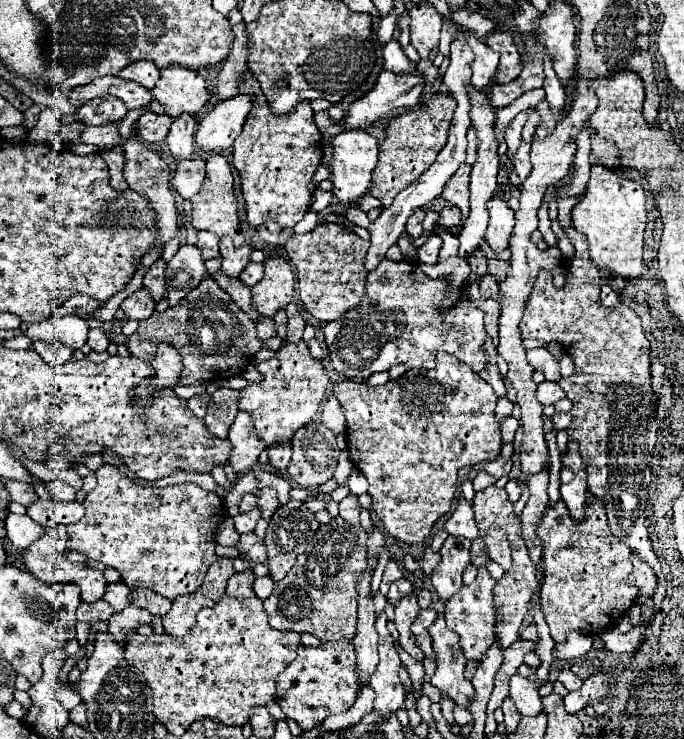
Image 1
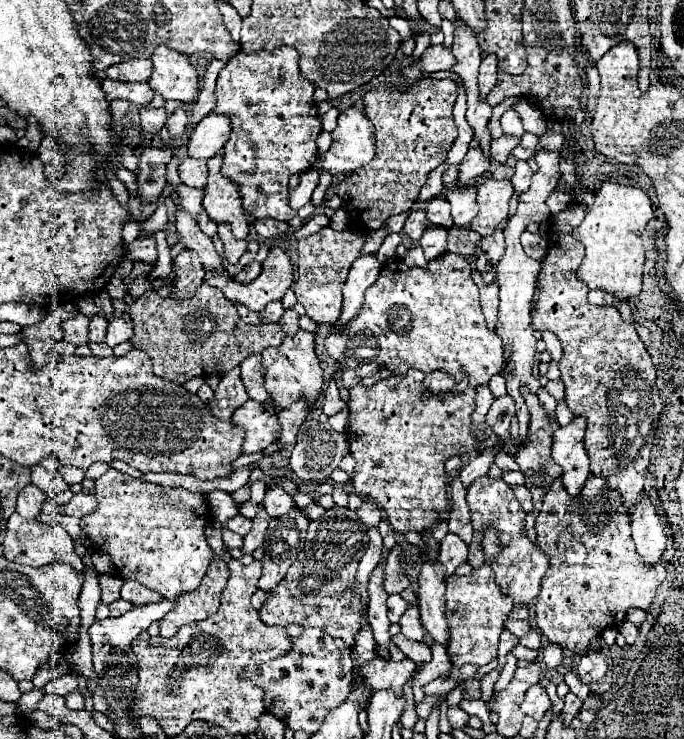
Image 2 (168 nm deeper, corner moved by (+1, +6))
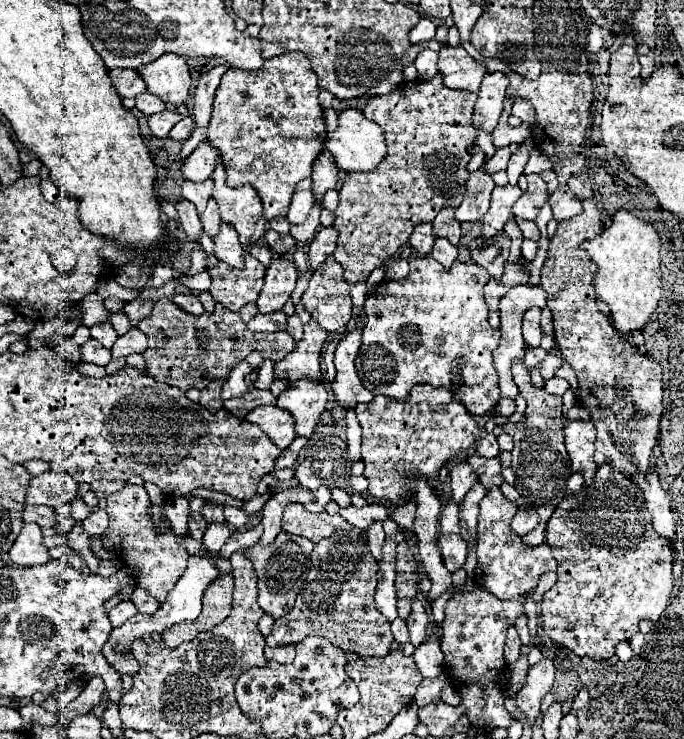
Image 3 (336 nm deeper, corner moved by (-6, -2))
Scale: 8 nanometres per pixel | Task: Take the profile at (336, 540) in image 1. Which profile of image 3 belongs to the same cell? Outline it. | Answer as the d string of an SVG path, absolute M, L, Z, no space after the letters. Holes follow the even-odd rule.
M345 530L331 534L329 538L315 544L315 550L311 554L311 564L313 564L311 566L313 570L307 578L307 584L297 594L293 610L289 614L285 614L283 618L275 620L273 632L265 640L267 646L271 646L271 648L293 646L293 644L299 644L301 640L305 640L307 636L323 636L323 638L331 640L337 648L341 648L345 652L355 652L363 658L367 658L367 656L387 656L391 652L393 634L389 630L389 622L385 620L385 616L381 616L381 612L377 610L375 600L373 600L379 566L369 552L367 534L355 536L353 532L345 532Z

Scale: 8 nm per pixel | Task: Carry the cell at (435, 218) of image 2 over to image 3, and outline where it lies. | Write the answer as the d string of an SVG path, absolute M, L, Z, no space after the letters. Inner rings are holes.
M443 208L437 218L433 220L433 232L439 238L447 238L451 244L457 246L459 242L459 220L451 208Z

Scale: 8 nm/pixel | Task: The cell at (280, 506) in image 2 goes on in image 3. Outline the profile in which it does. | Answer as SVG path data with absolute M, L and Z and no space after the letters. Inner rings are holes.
M289 504L285 508L285 514L283 514L283 530L289 532L289 534L305 536L313 544L317 544L319 540L327 538L335 530L355 530L355 532L361 534L359 528L351 526L349 522L345 522L339 514L335 514L335 516L329 516L327 512L311 514L301 504Z

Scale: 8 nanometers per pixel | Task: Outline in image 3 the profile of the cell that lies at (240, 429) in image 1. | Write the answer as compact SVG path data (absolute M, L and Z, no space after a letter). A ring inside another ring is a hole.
M259 406L245 418L257 424L281 450L295 440L295 420L279 406Z

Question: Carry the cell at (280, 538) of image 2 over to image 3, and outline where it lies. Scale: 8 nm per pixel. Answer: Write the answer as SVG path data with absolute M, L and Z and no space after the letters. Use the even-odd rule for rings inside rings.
M281 532L269 546L255 544L249 548L247 556L253 560L255 572L259 576L259 606L265 610L265 614L273 616L275 620L281 618L289 608L295 604L297 592L301 592L305 576L309 574L309 556L313 552L313 542L309 542L303 536Z

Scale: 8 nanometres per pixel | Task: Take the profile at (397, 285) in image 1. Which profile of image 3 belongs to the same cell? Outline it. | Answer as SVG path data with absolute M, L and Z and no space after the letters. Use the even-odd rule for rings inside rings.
M431 256L411 260L409 268L411 272L405 278L383 280L365 300L363 310L369 322L363 328L363 344L355 362L363 386L393 400L405 400L417 384L453 390L451 374L457 360L463 360L463 386L455 396L469 414L487 414L499 400L491 354L501 338L501 332L487 322L489 310L483 300L483 286L491 278L489 272L459 260L447 270Z

